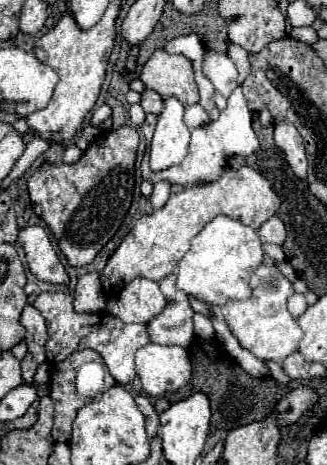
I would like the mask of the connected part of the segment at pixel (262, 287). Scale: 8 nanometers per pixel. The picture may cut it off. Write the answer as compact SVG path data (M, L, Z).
M260 265L252 279L252 297L244 301L228 301L222 307L224 321L228 323L232 335L238 339L238 343L248 349L254 357L262 361L284 361L288 355L292 355L298 349L298 343L302 339L302 329L298 327L296 319L288 313L286 301L294 293L292 283L280 273L276 265Z

